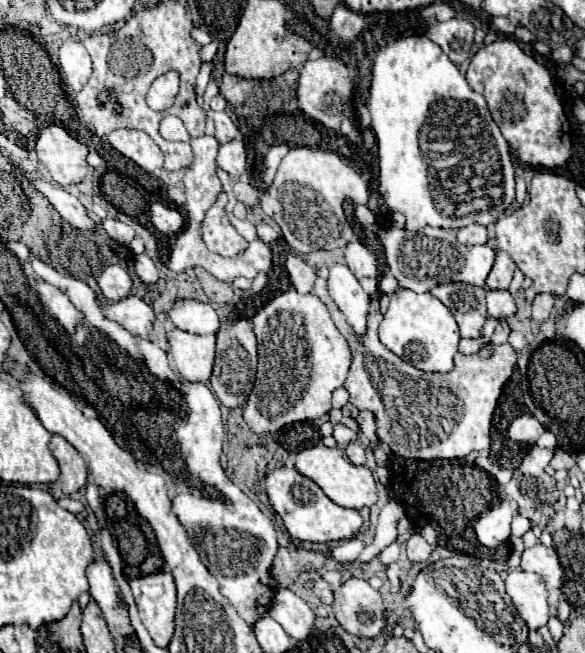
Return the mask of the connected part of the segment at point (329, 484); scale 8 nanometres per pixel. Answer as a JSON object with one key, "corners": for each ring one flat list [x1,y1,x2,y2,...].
{"corners":[[314,445,310,449,300,451,296,457,296,469,298,473,310,477,340,507,350,507,360,511,364,507,372,507,378,501,378,489,372,471,368,467,352,465,346,453,338,447,330,449,326,445]]}

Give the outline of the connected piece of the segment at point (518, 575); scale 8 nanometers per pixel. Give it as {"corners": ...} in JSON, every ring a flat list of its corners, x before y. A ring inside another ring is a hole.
{"corners":[[514,569,506,577,506,593,530,629,538,629,548,623,548,593,542,577]]}

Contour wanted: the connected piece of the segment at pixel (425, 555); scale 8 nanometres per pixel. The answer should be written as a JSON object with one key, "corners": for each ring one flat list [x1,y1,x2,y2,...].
{"corners":[[414,535,408,543,406,543,406,551,408,551,408,559,412,563,424,563,430,559,432,555,432,547,426,543,426,539,422,535]]}

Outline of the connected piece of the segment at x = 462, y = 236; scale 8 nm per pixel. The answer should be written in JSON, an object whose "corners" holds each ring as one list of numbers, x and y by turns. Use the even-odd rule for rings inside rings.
{"corners":[[472,223,468,227,458,229,458,241,464,245,478,245,478,243,486,243,488,241,488,233,486,227,480,223]]}

